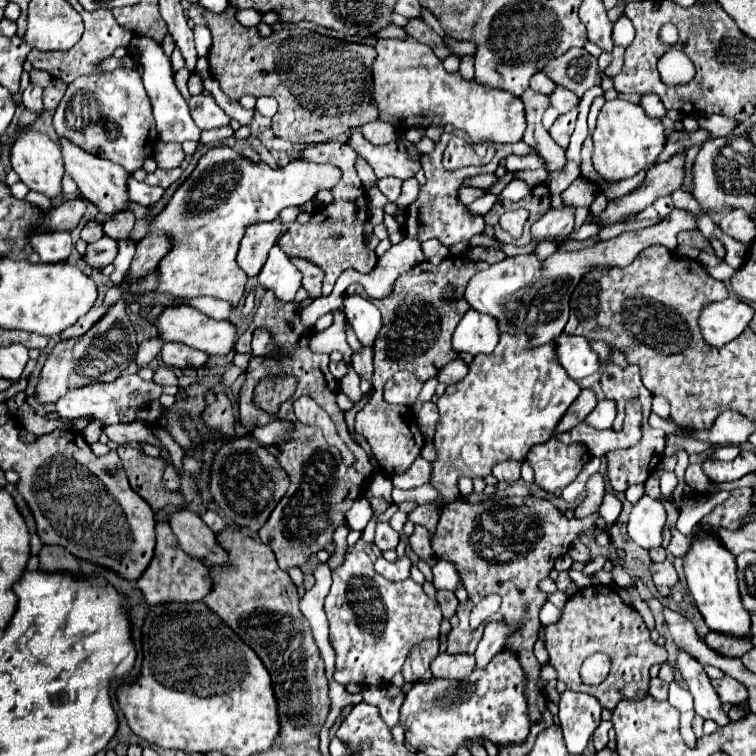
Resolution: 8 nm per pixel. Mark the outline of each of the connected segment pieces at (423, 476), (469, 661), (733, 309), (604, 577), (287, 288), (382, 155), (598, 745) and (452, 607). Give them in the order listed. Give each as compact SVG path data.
M419 456L409 468L408 474L400 474L400 476L396 474L396 476L390 476L390 480L392 480L394 488L416 488L430 483L431 472L431 463Z
M438 654L430 662L430 672L434 678L464 678L476 666L472 654Z
M736 298L710 302L702 308L702 314L698 320L702 338L710 346L724 346L744 332L752 316L754 316L752 306Z
M608 559L603 569L595 573L597 578L596 582L594 583L595 586L601 585L601 586L610 587L613 584L614 580L610 573L613 565L614 565L613 562Z
M272 246L268 260L258 274L258 284L266 290L274 290L280 300L294 300L302 286L302 272L284 256L280 246Z
M356 132L350 136L348 144L356 150L356 154L360 154L374 168L378 180L388 176L406 180L412 178L421 169L420 157L412 156L408 152L400 152L396 142L374 146L360 132Z
M602 722L598 728L596 728L596 732L594 732L594 748L596 750L602 750L602 748L606 748L606 744L608 744L608 730L612 728L612 722Z
M438 590L436 600L438 600L440 608L442 608L444 618L446 618L446 620L450 620L450 618L454 616L456 608L458 608L458 598L454 596L454 592L450 592L450 590Z

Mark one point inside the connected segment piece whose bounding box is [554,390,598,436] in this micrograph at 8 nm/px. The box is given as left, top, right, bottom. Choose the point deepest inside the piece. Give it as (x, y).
(584, 404)

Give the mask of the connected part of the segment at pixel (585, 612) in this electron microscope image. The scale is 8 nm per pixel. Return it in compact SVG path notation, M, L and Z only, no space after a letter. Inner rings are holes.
M586 588L570 596L560 622L546 626L546 650L550 654L550 666L556 668L558 680L566 682L568 690L584 692L594 696L602 708L614 710L620 700L642 700L648 696L650 676L648 670L654 662L664 662L668 658L666 648L660 648L652 642L650 630L646 628L638 610L628 608L618 592L612 588L594 590ZM604 652L612 660L612 670L600 686L586 686L580 682L580 666L588 656Z

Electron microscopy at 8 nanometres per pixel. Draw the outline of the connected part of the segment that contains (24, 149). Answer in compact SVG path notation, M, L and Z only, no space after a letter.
M32 128L20 132L16 142L12 144L12 168L32 192L40 192L50 200L62 194L62 176L64 176L62 152L60 152L60 146L52 142L46 134L34 132Z

